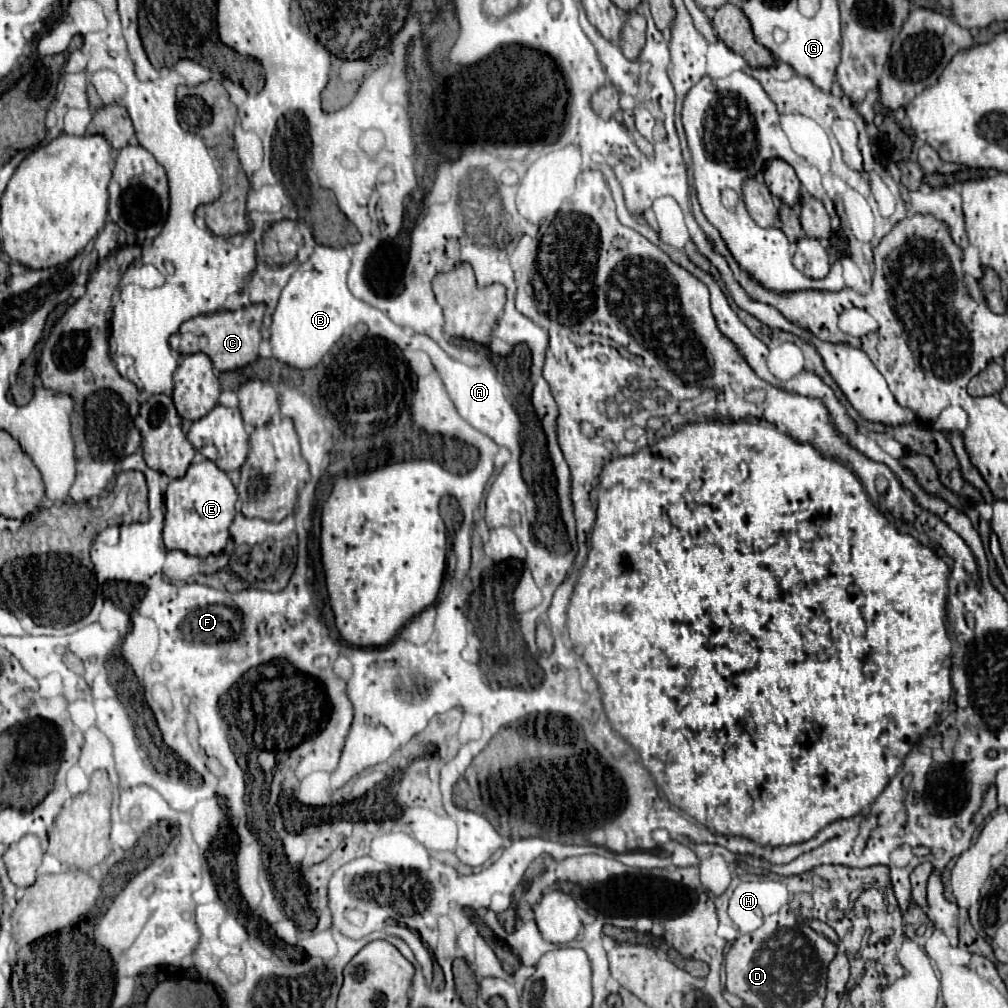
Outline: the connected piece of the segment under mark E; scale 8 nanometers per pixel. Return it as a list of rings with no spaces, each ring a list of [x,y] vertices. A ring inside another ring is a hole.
[[[211,460],[191,464],[183,478],[171,480],[165,492],[165,526],[163,542],[169,550],[181,550],[193,556],[221,554],[231,540],[229,526],[235,518],[237,490],[229,476]]]

